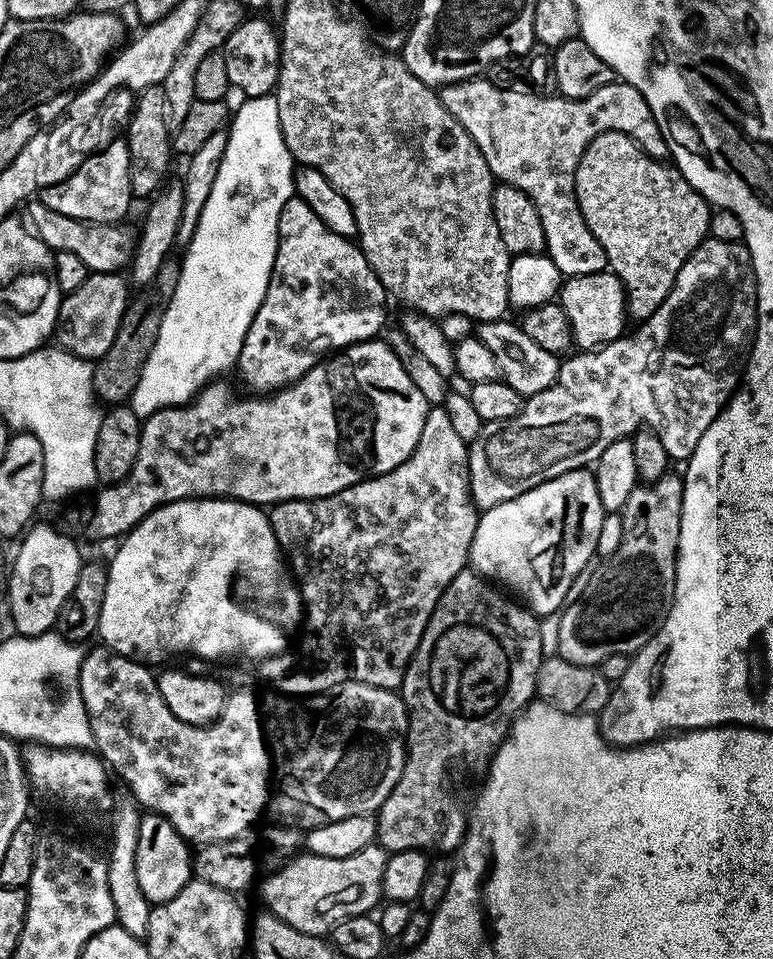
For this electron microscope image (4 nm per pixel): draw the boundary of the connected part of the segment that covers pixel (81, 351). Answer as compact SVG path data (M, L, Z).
M89 272L78 290L67 293L60 301L54 340L70 354L93 362L100 360L114 342L118 326L128 308L130 284L120 272Z

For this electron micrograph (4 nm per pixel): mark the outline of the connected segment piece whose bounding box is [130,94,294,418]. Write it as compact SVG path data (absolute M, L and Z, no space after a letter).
M275 95L250 96L243 103L231 117L226 150L214 187L210 198L206 198L202 218L198 218L194 238L186 246L188 253L180 264L178 286L170 298L162 326L158 326L158 338L142 366L138 386L130 397L130 407L141 418L153 416L163 408L187 404L205 384L224 374L227 368L231 369L240 357L246 330L250 330L250 322L254 322L254 314L258 314L258 306L266 298L280 241L278 218L284 203L294 196L294 161L282 138Z

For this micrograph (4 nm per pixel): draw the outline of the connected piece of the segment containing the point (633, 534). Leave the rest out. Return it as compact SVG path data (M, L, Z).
M665 474L657 481L641 483L633 489L630 498L626 498L624 507L618 513L620 545L613 550L612 557L605 564L597 563L591 569L592 577L583 581L585 584L580 597L576 601L573 599L559 613L560 625L555 655L566 662L590 668L599 666L606 658L610 658L610 654L634 654L652 640L652 635L660 629L660 623L670 610L672 595L676 589L676 559L682 530L683 501L684 482L679 475Z

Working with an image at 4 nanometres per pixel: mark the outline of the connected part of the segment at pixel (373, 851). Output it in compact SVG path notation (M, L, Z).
M377 843L358 850L358 854L350 854L350 858L322 858L307 851L297 854L259 881L260 900L264 903L261 905L302 934L327 937L342 922L369 915L371 908L381 903L382 878L389 855Z

